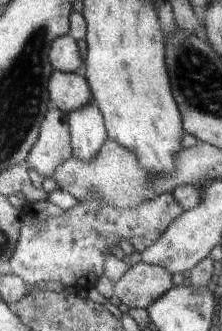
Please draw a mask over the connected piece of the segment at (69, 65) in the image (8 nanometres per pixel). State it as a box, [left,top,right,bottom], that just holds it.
[48,33,85,73]

